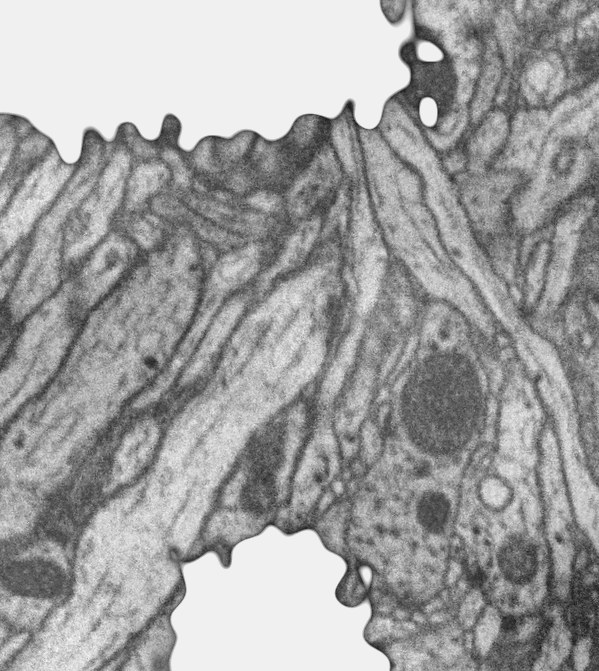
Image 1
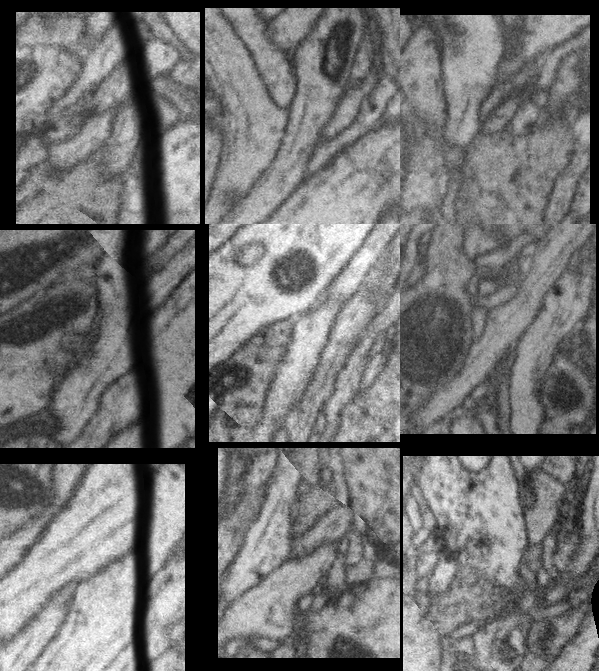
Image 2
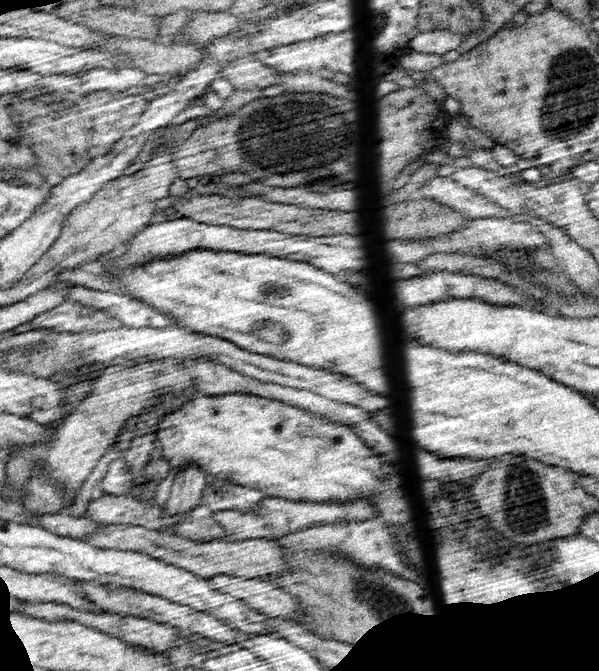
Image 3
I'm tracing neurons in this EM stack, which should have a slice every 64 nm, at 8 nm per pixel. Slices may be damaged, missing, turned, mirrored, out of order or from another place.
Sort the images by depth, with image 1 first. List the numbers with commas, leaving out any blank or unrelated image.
1, 3, 2

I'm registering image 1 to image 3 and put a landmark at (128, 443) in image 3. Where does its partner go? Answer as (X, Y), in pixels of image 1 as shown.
(185, 182)

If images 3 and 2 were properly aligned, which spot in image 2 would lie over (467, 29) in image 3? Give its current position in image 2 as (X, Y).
(438, 615)

